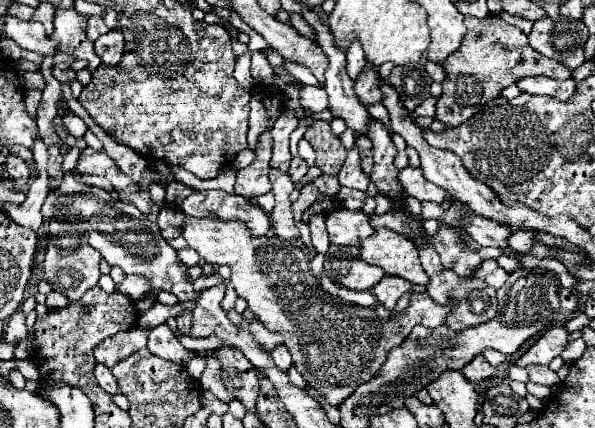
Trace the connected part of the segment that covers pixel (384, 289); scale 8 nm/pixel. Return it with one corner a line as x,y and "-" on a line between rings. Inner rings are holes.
386,275
386,277
382,277
372,289
370,289
370,293
378,299
378,303
382,303
388,311
392,311
394,309
394,305
396,305
396,301
406,293
406,291
410,291
410,283
408,281
404,281
404,279
400,279
400,277
394,277
394,275

